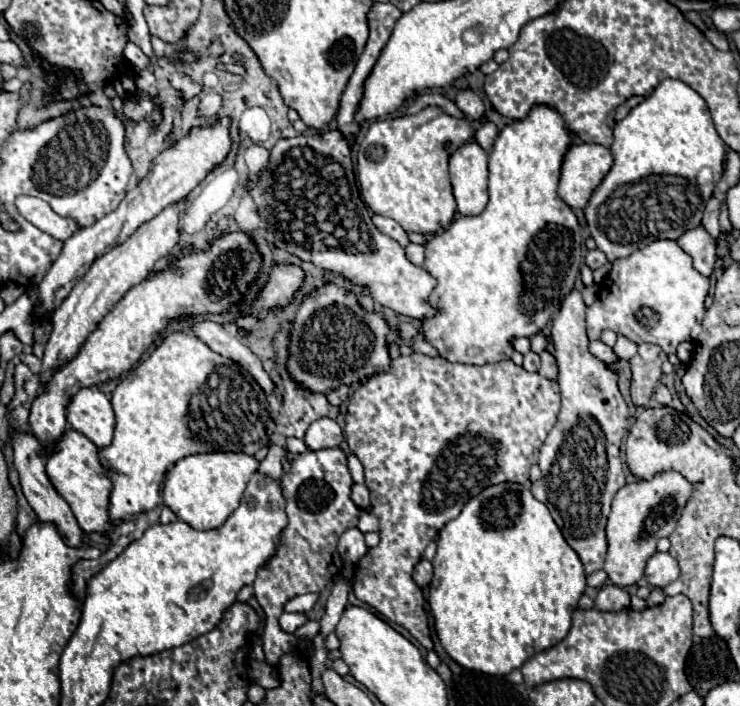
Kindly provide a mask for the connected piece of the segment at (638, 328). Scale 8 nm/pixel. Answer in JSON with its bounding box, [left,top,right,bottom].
[586,240,710,354]

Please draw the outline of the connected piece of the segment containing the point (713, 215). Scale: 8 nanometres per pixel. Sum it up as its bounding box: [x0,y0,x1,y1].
[702,198,720,238]

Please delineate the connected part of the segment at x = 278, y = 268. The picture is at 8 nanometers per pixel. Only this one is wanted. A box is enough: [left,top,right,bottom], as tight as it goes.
[240,262,304,316]

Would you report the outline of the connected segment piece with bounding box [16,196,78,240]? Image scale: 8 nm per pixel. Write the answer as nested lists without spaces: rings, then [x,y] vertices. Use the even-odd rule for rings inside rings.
[[[18,196],[16,198],[16,208],[18,208],[20,216],[24,216],[36,228],[40,228],[42,232],[46,232],[46,234],[50,234],[58,240],[68,240],[78,230],[74,220],[64,220],[40,198]]]

